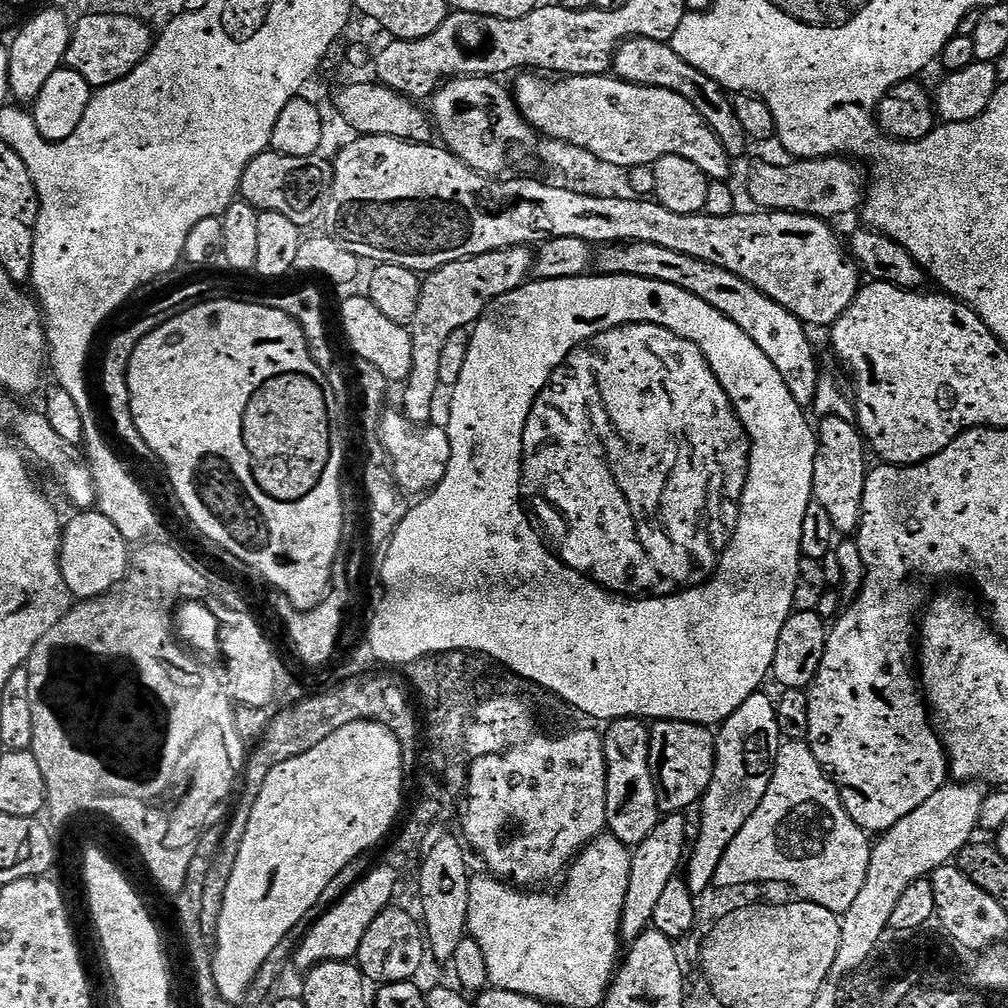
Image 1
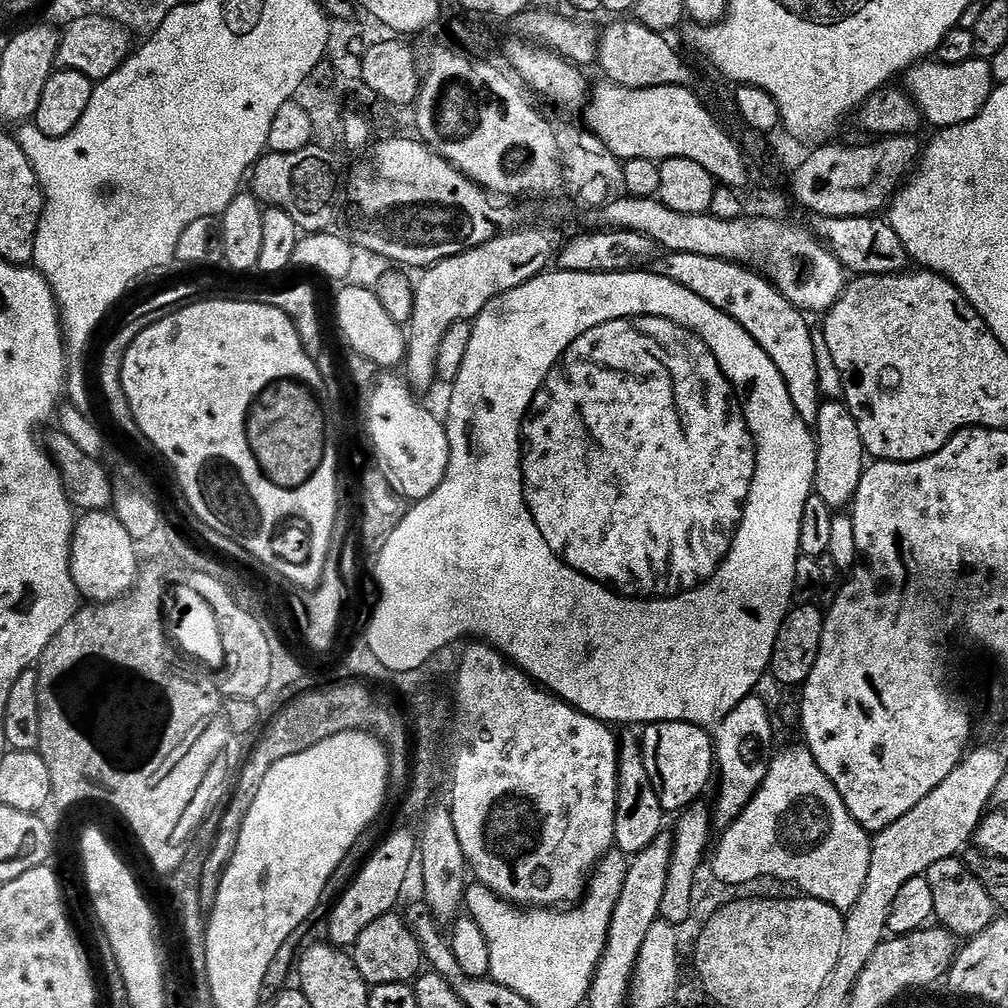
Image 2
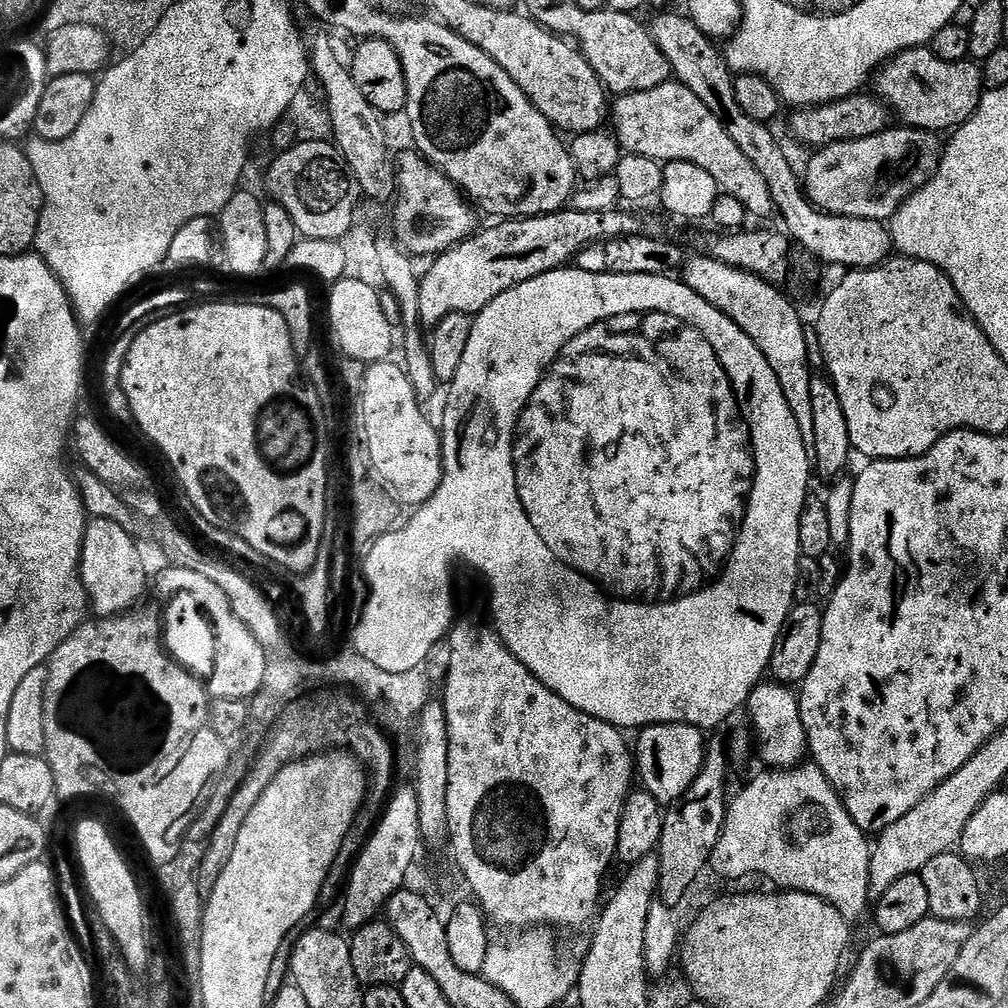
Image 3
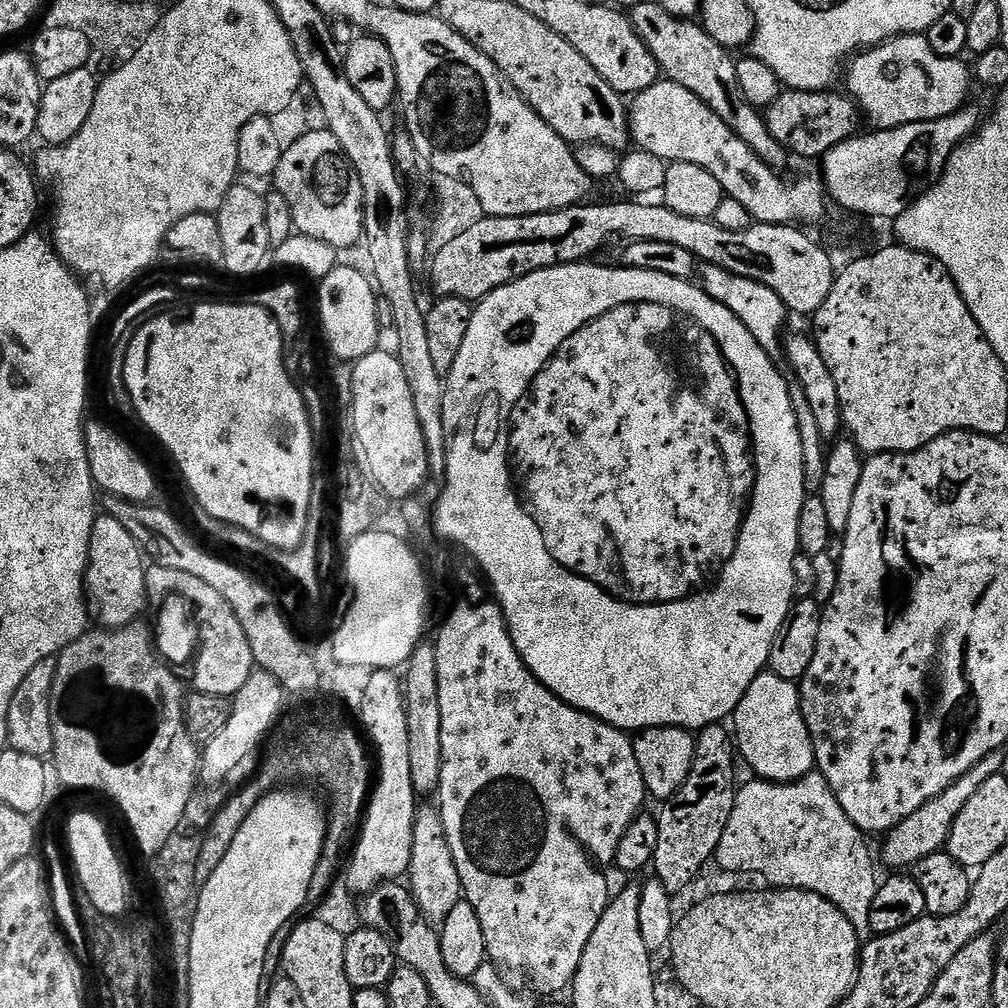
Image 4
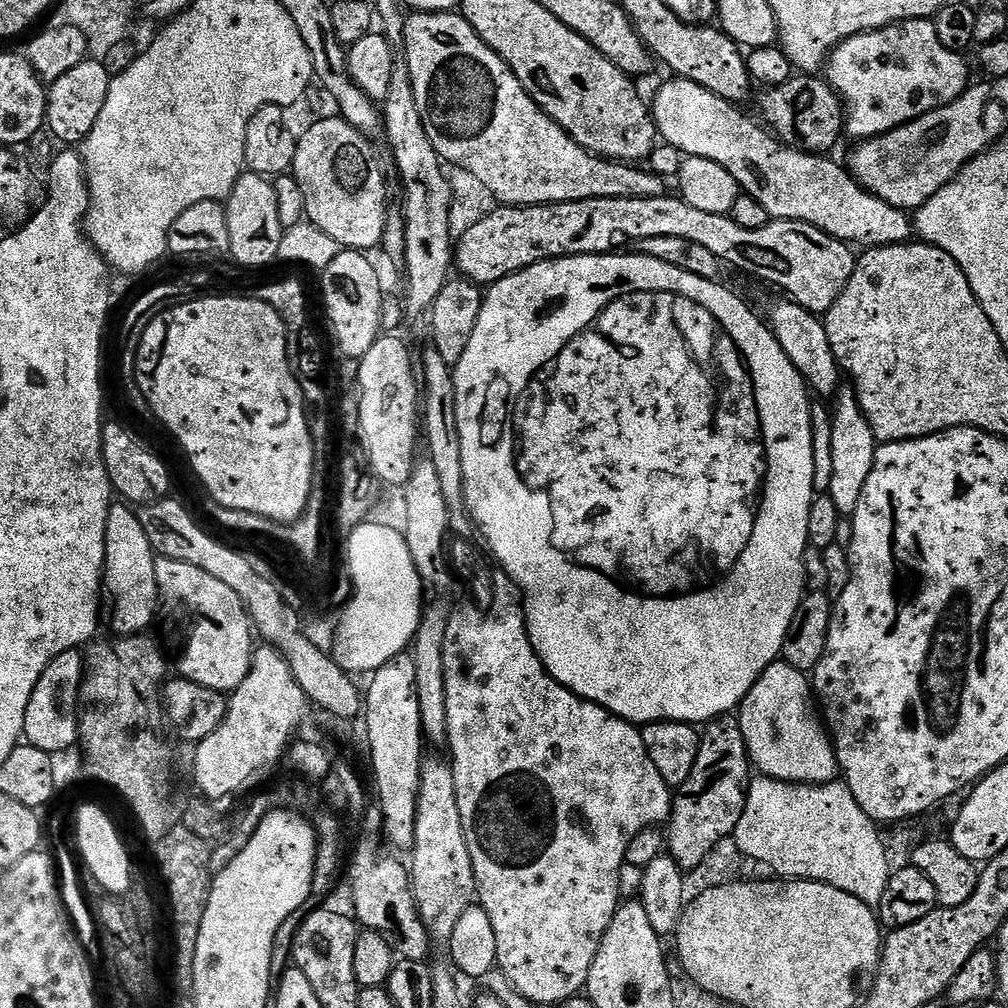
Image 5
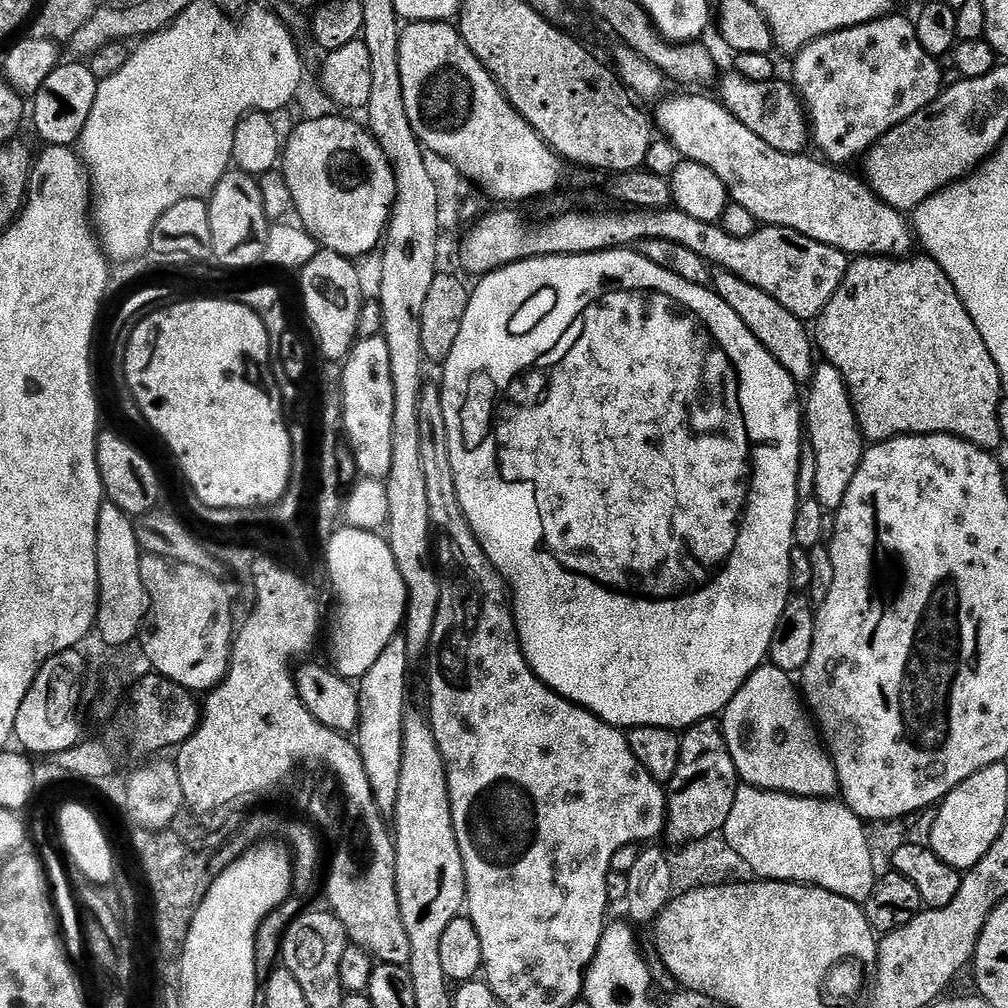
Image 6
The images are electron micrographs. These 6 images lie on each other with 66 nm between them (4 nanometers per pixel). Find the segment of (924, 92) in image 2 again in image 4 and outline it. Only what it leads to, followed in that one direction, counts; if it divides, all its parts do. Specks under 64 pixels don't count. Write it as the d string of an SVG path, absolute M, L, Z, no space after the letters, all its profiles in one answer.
M927 35L896 36L873 48L865 48L846 64L847 95L855 100L869 125L877 129L897 128L910 122L946 118L965 107L974 76L960 58L942 58L930 50Z

